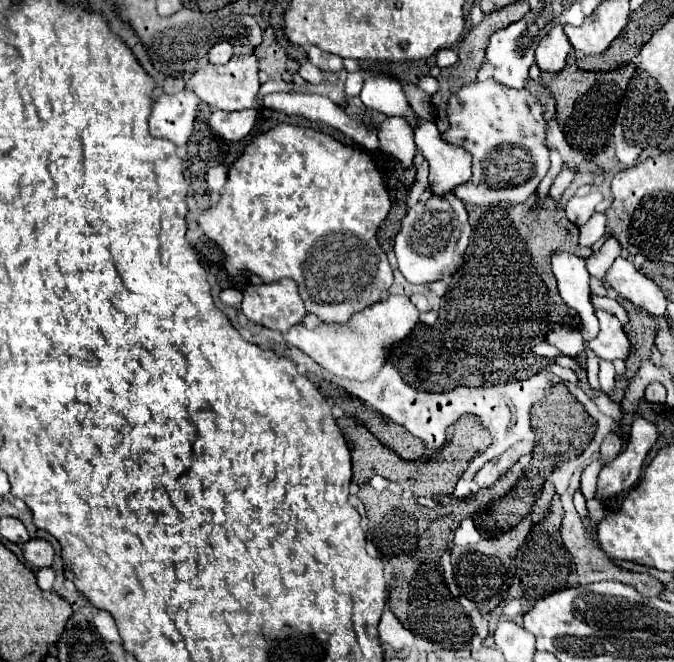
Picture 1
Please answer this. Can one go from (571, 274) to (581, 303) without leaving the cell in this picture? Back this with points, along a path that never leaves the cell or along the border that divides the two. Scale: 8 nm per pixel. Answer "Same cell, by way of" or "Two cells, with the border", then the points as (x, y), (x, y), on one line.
Same cell, by way of (577, 289)

